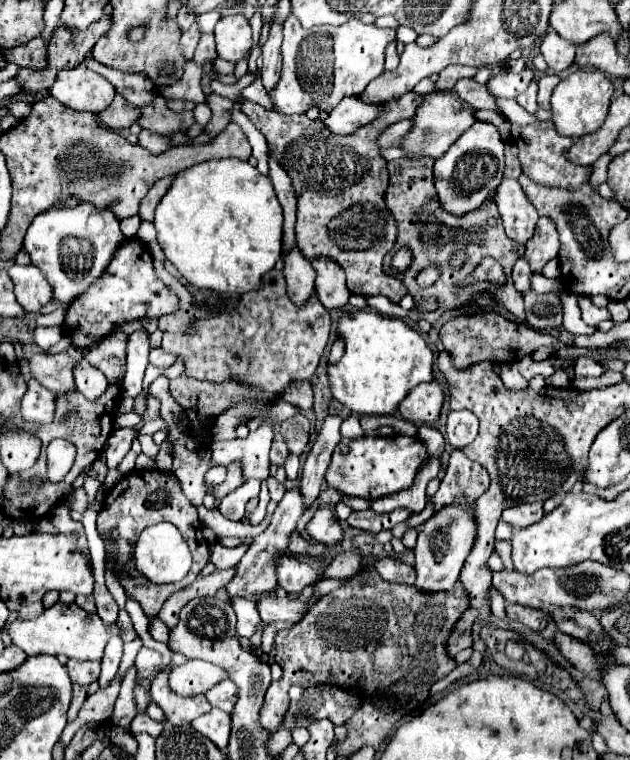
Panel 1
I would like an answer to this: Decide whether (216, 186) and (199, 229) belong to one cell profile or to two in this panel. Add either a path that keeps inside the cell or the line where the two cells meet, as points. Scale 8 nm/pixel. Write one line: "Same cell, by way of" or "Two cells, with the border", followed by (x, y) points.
Same cell, by way of (214, 208)

